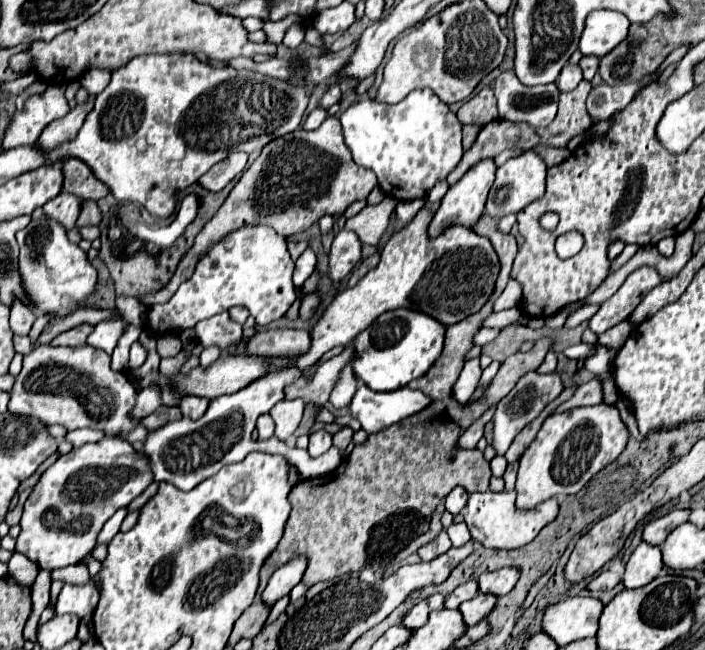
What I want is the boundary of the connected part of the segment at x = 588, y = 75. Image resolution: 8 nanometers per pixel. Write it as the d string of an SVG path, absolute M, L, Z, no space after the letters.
M583 57L581 61L579 61L579 67L583 69L583 77L585 79L593 79L593 75L597 73L597 67L599 67L599 59L595 59L595 57Z

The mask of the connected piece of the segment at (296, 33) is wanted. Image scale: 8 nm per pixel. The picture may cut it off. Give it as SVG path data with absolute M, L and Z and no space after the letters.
M291 25L283 37L283 45L289 49L297 49L303 43L303 35L305 35L305 31L301 25Z

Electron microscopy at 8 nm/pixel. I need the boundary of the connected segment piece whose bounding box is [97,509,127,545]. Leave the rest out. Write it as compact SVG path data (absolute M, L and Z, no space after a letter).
M119 509L119 511L103 525L103 529L101 529L101 533L99 533L99 539L97 539L97 545L99 545L99 543L109 543L109 541L119 533L119 527L121 527L125 515L127 515L127 509Z

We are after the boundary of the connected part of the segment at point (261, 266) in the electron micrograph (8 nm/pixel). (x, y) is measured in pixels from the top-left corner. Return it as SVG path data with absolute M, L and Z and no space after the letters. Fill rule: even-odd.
M241 227L207 251L207 255L197 263L193 277L185 281L167 303L151 307L147 327L151 333L157 331L157 335L179 327L189 329L195 323L223 313L233 305L243 305L249 311L249 316L255 317L259 327L269 325L271 321L281 319L297 299L295 285L291 281L293 267L295 263L287 251L287 239L273 231L273 227ZM271 293L275 297L275 315L271 311Z

